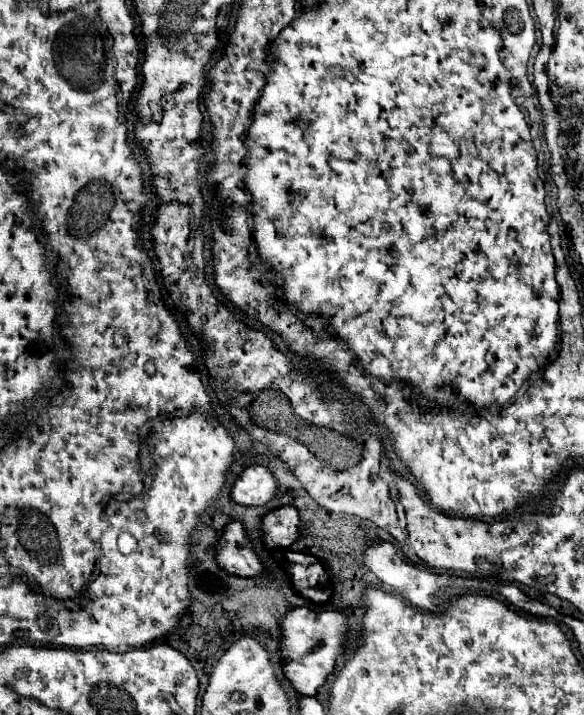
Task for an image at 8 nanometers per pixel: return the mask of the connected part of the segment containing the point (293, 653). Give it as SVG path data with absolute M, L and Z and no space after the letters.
M294 608L282 620L282 658L284 674L302 696L316 696L318 688L332 674L336 660L344 654L348 642L348 620L342 612L314 612Z

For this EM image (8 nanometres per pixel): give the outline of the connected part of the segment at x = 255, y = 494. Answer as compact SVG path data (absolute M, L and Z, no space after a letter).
M248 466L232 486L232 500L242 506L264 506L278 494L278 484L266 466Z

